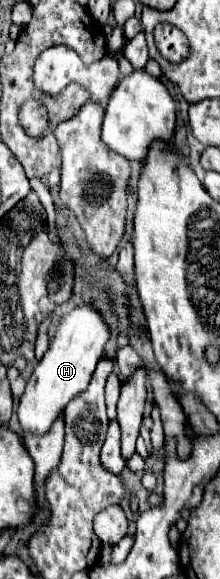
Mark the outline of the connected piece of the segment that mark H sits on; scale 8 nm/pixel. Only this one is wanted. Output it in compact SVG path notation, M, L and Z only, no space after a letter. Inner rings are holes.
M82 305L60 317L58 331L50 343L50 349L32 371L32 377L26 383L26 391L18 403L18 421L22 433L32 433L38 437L46 435L54 421L64 413L66 405L76 395L86 391L86 385L90 383L90 377L102 359L108 335L110 331L102 317L88 305Z

